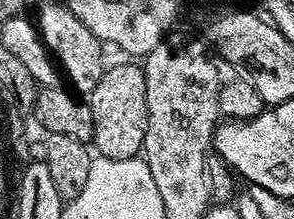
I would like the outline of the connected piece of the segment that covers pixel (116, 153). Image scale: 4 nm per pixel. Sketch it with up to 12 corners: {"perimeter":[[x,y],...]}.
{"perimeter":[[108,66],[89,96],[90,142],[134,159],[145,141],[145,73]]}

